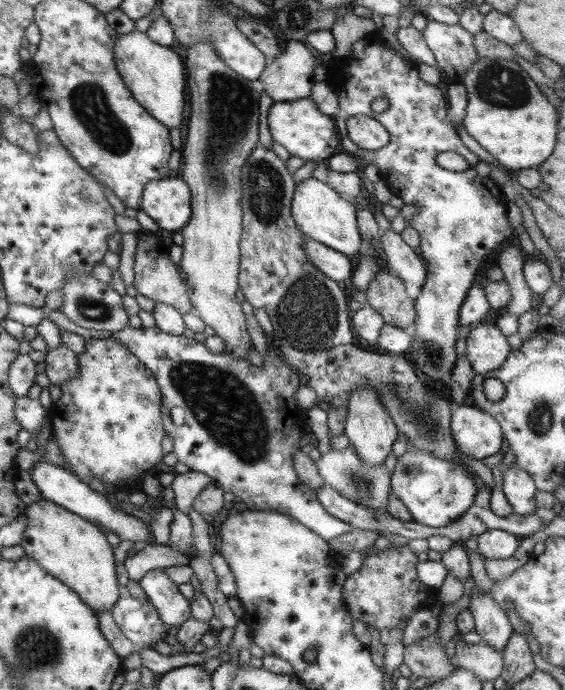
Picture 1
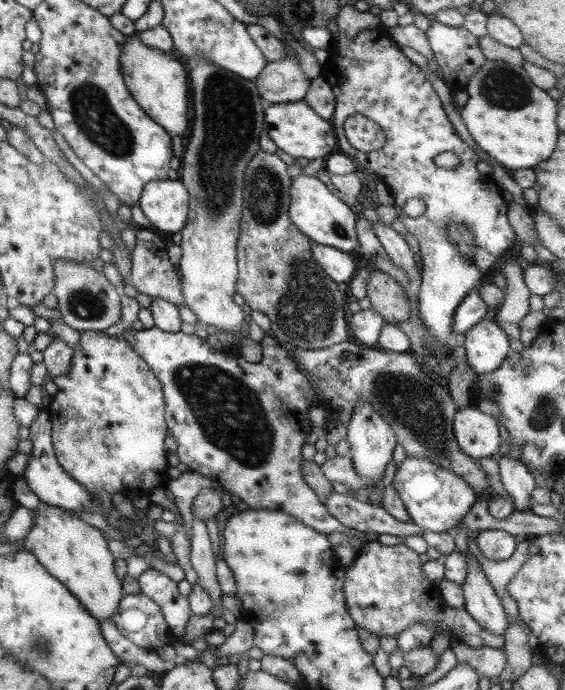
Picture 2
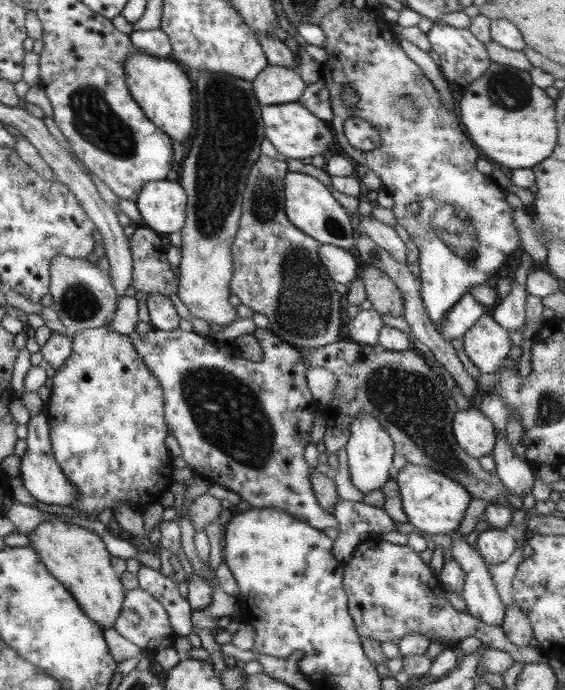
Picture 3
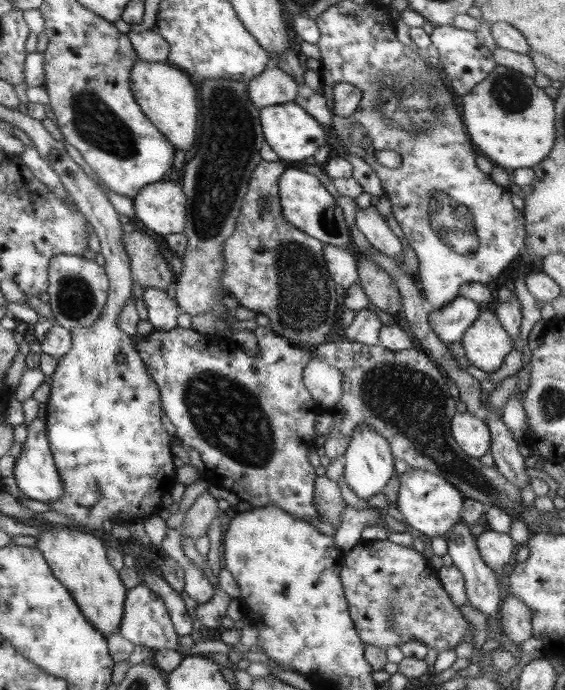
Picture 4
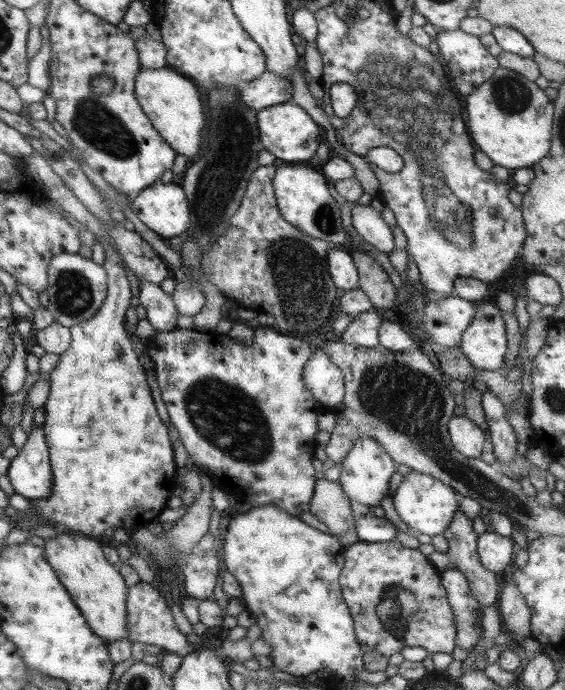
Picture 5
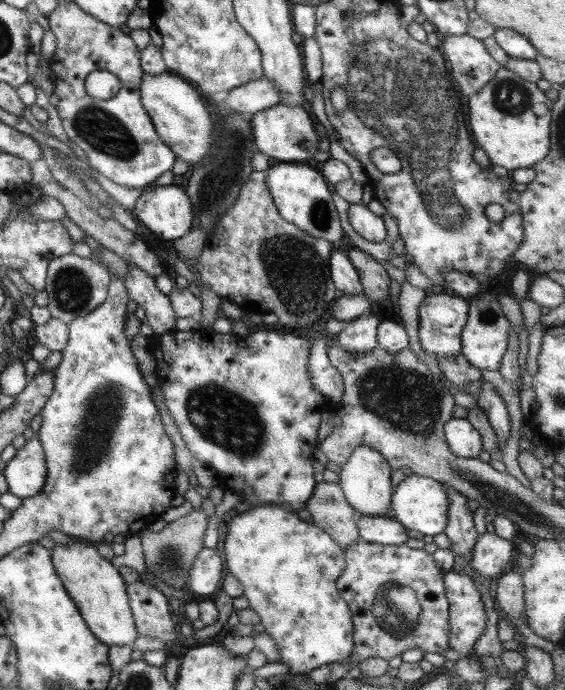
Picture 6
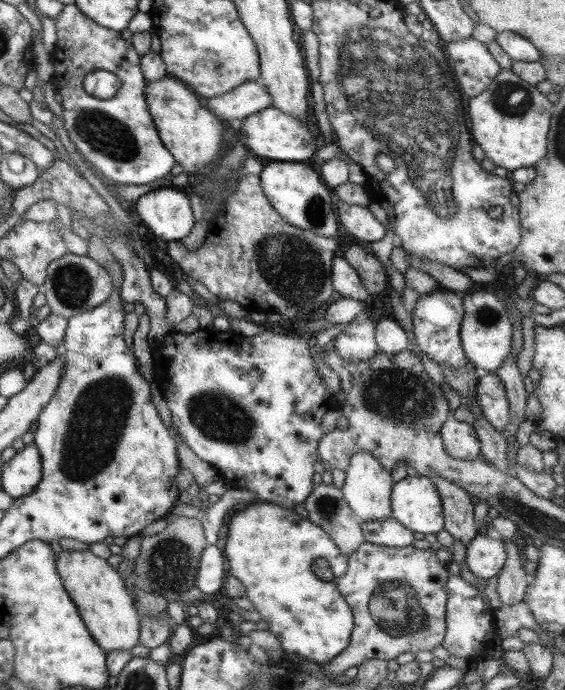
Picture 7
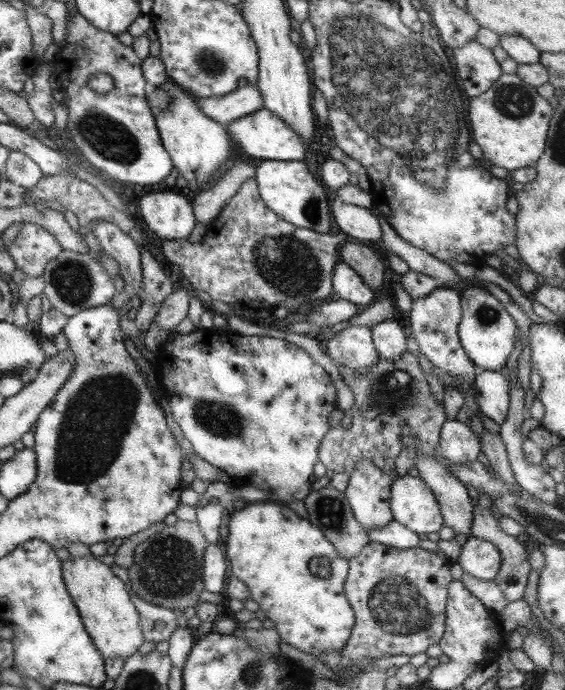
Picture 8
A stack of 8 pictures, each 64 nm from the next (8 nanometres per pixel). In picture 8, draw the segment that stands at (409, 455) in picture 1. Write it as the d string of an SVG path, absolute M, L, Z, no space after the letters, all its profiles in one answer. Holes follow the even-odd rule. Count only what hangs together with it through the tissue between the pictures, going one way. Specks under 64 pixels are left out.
M405 475L392 480L390 511L393 521L417 534L437 532L443 525L430 488L413 476Z

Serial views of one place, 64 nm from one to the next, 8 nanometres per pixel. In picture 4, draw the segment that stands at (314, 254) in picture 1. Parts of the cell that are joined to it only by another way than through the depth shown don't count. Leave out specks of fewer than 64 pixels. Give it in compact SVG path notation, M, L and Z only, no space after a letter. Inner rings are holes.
M324 245L323 256L326 269L338 290L347 290L352 284L356 283L358 280L356 260L353 259L351 254L345 252L345 247Z

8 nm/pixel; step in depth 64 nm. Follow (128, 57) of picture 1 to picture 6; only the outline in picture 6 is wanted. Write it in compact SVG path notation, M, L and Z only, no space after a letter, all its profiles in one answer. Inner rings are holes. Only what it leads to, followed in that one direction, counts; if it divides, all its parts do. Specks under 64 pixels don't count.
M144 74L139 87L140 101L154 126L155 133L163 144L174 154L176 160L182 160L190 166L189 170L208 155L213 143L213 122L209 118L207 100L202 97L189 82L177 75Z

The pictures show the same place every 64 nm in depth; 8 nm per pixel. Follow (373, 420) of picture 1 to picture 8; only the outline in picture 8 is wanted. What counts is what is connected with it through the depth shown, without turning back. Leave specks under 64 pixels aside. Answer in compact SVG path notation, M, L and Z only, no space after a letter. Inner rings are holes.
M358 460L351 470L347 487L343 494L352 510L354 519L361 525L361 528L383 528L392 522L390 511L390 488L392 479L383 475L379 468L371 464L370 460Z

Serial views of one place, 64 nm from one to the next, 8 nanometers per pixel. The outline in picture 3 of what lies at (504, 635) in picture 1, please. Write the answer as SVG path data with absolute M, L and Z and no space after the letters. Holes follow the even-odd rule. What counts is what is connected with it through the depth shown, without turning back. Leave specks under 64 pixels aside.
M457 529L449 533L449 538L451 558L459 564L464 574L464 583L460 595L465 601L468 615L471 615L481 623L488 624L489 626L500 626L501 621L503 621L503 616L505 616L505 610L497 594L493 579L488 573L488 566L481 558L481 555L465 541L465 537L459 534Z

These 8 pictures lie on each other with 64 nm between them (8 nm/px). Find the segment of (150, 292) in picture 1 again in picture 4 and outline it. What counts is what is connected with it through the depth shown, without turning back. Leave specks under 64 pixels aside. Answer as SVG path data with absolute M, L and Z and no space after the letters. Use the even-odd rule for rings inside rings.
M123 230L120 239L129 261L132 282L143 289L153 287L162 291L169 283L175 282L177 276L159 252L154 235L147 230Z

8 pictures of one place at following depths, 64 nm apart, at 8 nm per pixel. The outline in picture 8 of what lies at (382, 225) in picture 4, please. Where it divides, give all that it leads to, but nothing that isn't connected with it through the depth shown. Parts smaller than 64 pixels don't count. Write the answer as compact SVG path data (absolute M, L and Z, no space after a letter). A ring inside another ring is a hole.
M338 198L329 202L333 224L339 228L342 237L349 235L359 241L375 241L381 238L377 217L370 209L345 204Z

